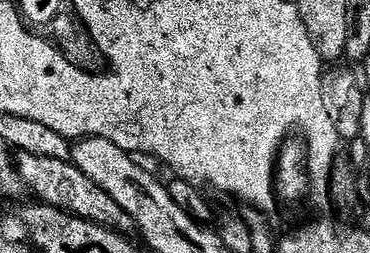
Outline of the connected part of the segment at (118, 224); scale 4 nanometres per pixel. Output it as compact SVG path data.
M19 151L16 155L16 168L27 192L31 196L34 194L39 204L69 211L71 215L106 227L107 230L125 237L131 234L129 231L135 230L128 213L124 213L124 209L120 209L120 205L116 205L116 201L112 201L112 197L108 197L108 193L104 193L104 189L100 189L100 185L96 185L92 177L80 173L80 169L73 161L36 157L32 153Z

